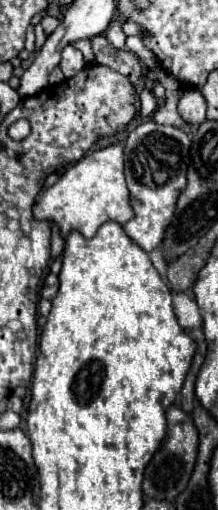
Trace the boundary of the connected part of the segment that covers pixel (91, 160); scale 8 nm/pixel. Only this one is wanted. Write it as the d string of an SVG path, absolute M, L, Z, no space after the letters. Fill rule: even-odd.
M108 145L104 149L88 153L78 163L68 167L60 175L60 179L40 195L38 203L34 205L34 217L56 221L64 237L72 229L80 229L84 237L92 237L96 229L110 219L120 225L130 221L134 217L134 211L124 179L124 147Z

